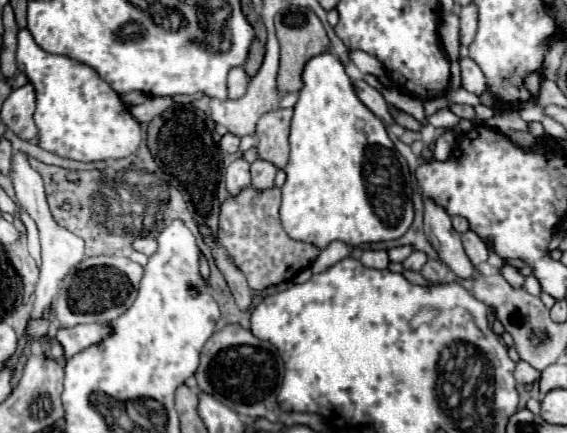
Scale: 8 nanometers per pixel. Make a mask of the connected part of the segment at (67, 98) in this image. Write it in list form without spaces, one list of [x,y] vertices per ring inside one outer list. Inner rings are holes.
[[[21,29],[17,41],[17,65],[37,93],[35,125],[39,129],[39,147],[59,157],[85,163],[121,159],[137,151],[141,143],[137,119],[93,67],[65,55],[43,51],[29,29]]]

